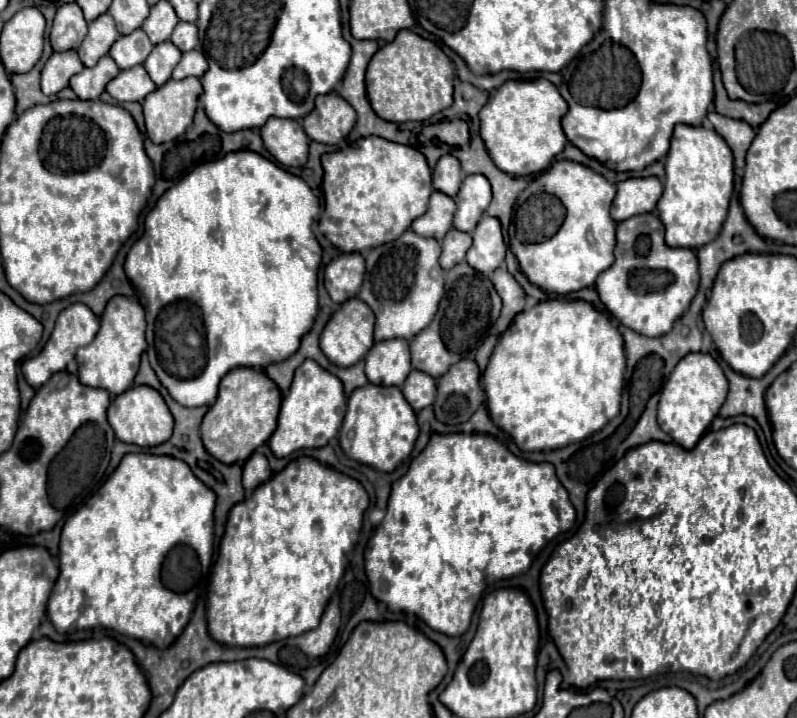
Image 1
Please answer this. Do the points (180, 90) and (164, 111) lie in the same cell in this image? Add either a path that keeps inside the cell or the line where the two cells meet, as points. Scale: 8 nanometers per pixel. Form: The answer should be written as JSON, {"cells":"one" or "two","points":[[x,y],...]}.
{"cells":"one","points":[[169,100]]}

